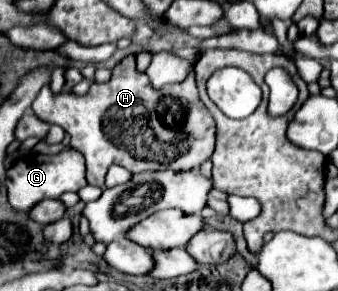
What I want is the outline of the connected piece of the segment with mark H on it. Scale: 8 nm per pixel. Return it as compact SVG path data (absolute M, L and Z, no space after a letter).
M117 63L113 69L113 77L107 83L93 83L89 93L77 97L73 93L53 95L49 85L41 89L37 99L31 105L33 113L49 125L61 125L71 135L71 147L81 151L87 159L87 181L91 185L105 185L105 173L109 165L117 163L131 173L143 171L189 171L197 169L203 161L207 161L215 149L215 121L207 107L201 103L195 77L189 75L187 81L177 85L165 85L163 89L153 89L149 77L139 73L133 63Z

